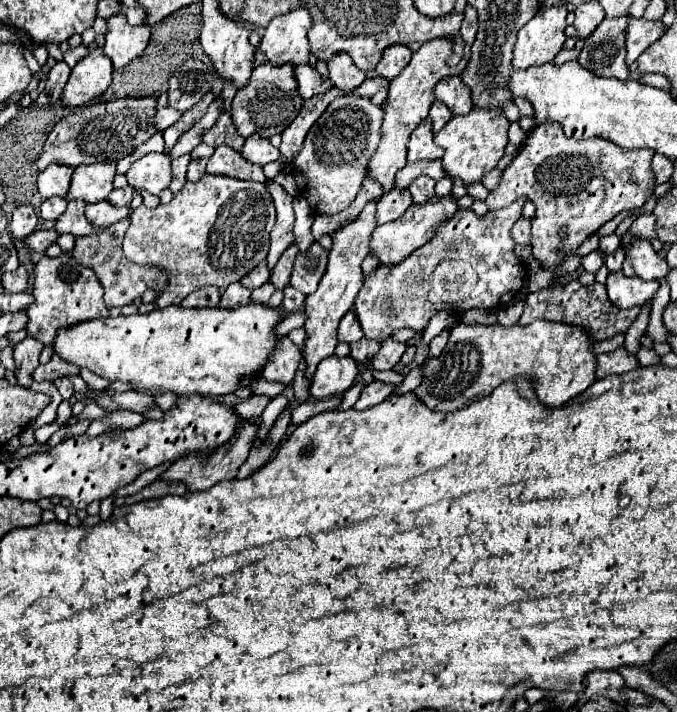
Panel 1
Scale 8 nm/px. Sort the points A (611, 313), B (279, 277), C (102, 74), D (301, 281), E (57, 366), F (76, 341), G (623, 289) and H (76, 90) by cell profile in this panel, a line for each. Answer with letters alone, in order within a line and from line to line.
A
B
C H
D
E
F
G

